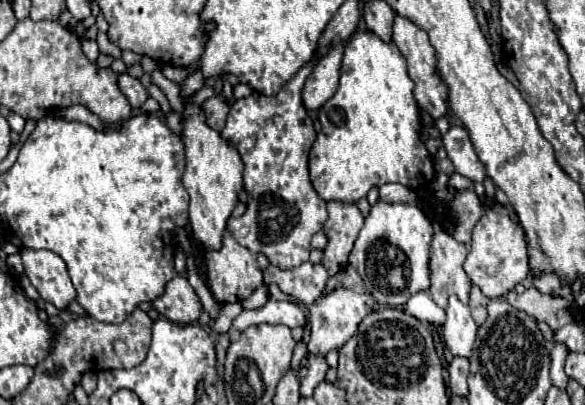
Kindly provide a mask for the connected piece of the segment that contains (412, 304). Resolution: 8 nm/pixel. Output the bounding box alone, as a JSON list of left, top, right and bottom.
[405,290,439,324]

